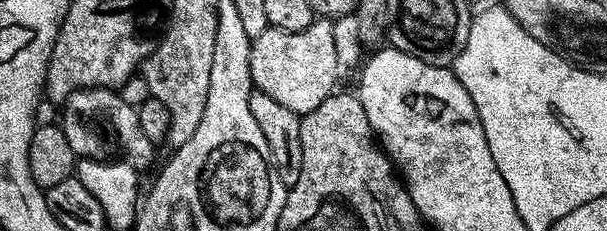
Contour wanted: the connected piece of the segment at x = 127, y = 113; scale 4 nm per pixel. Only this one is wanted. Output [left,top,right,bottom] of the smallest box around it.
[60,87,156,168]

